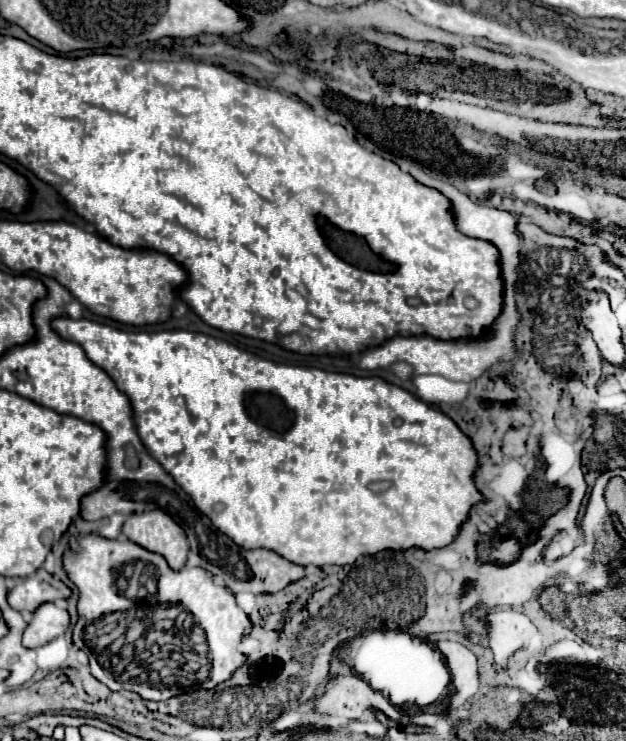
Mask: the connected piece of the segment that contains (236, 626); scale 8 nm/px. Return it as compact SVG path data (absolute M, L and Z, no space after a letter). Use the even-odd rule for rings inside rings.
M87 534L77 538L77 548L71 550L71 556L63 554L63 570L69 576L69 580L79 588L79 600L77 600L77 612L79 620L73 626L73 644L77 648L87 648L83 642L83 626L89 622L99 620L107 612L117 610L129 610L131 606L153 606L153 602L181 602L187 612L193 614L195 622L203 628L207 636L207 648L209 648L209 660L211 670L207 680L191 684L189 688L175 682L173 686L167 686L165 690L155 690L151 684L145 682L131 682L113 676L107 668L103 668L97 658L91 654L91 674L107 684L111 690L133 690L145 700L167 700L171 696L199 690L199 688L213 688L219 682L225 682L235 668L239 668L245 662L245 656L237 652L237 644L243 638L243 630L251 626L247 614L235 604L235 598L231 590L215 584L203 568L181 568L179 572L173 572L167 562L153 552L143 550L135 542L129 540L105 540L95 534Z

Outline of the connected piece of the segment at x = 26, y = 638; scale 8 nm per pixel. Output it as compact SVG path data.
M53 602L41 604L35 612L31 622L23 632L23 646L25 648L39 648L49 640L65 634L69 628L69 614L63 608L57 608Z

